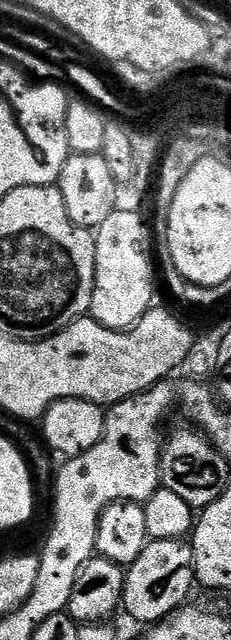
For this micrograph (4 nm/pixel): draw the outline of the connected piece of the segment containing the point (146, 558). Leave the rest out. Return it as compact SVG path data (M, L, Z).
M148 540L145 551L126 570L123 579L122 612L127 612L135 621L159 623L170 618L191 593L196 584L195 556L186 540Z

